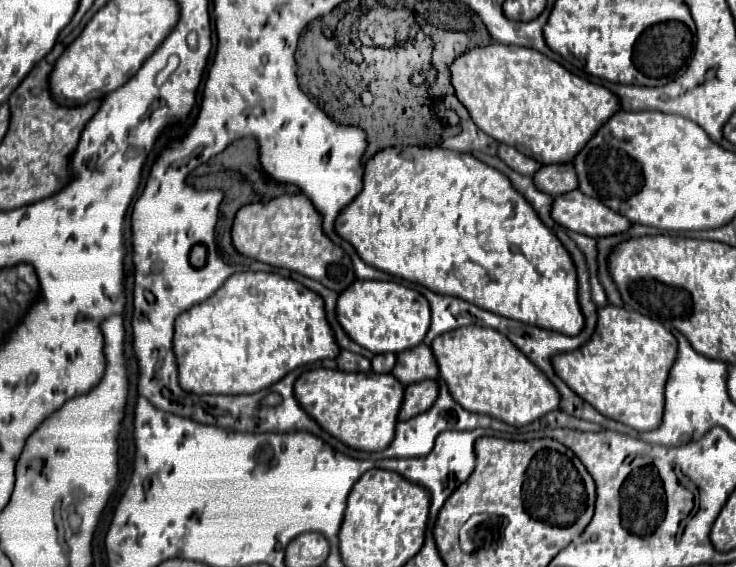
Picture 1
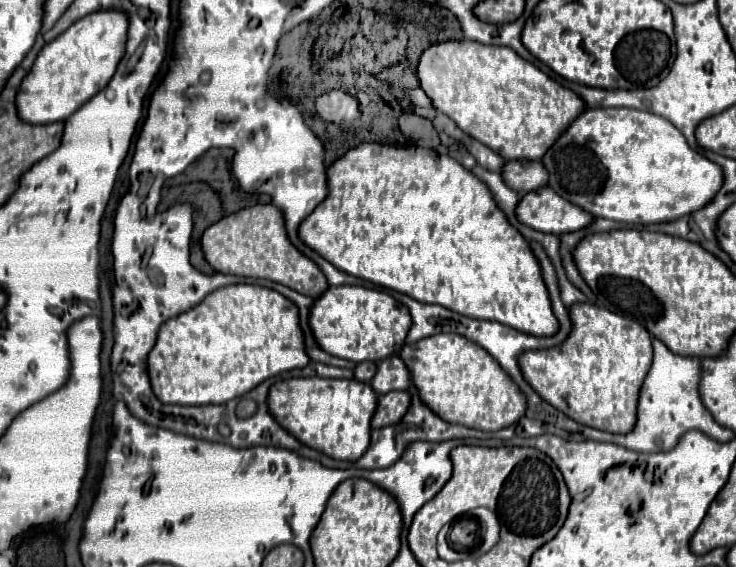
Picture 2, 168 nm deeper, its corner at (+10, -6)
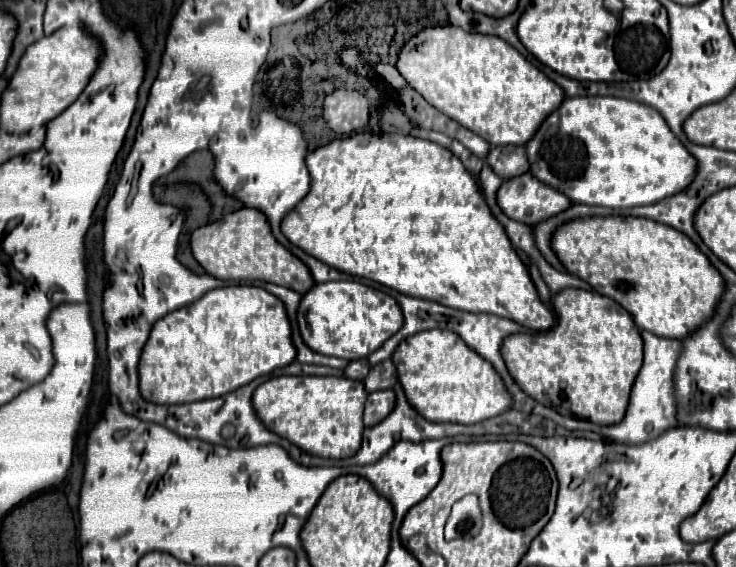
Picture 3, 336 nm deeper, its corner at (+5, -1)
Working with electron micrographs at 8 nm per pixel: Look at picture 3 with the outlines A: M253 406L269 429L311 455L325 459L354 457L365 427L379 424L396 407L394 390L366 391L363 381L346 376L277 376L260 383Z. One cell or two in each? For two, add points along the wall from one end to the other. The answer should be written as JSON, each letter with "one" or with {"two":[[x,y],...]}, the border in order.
{"A":{"two":[[368,393],[362,410],[362,421],[365,426]]}}

